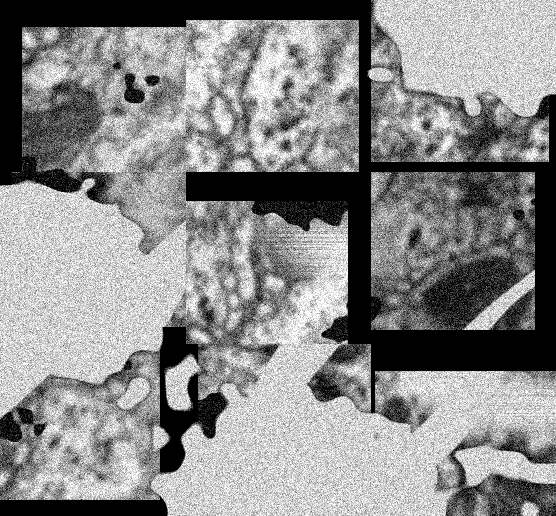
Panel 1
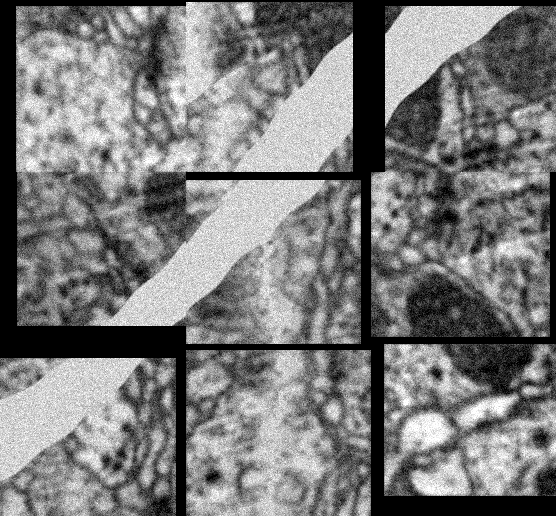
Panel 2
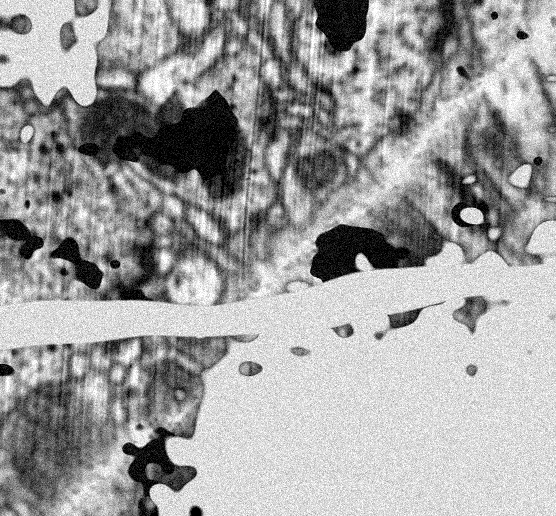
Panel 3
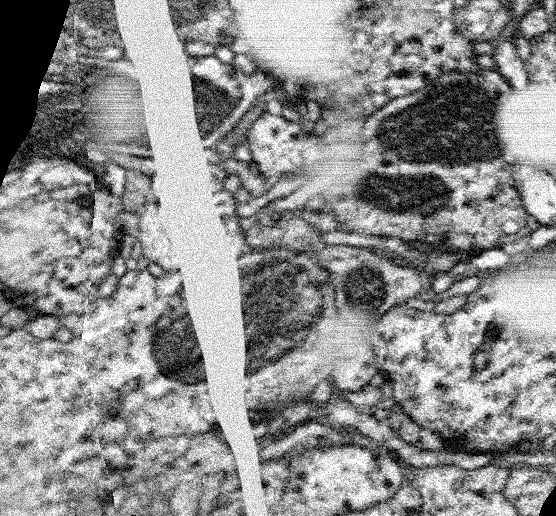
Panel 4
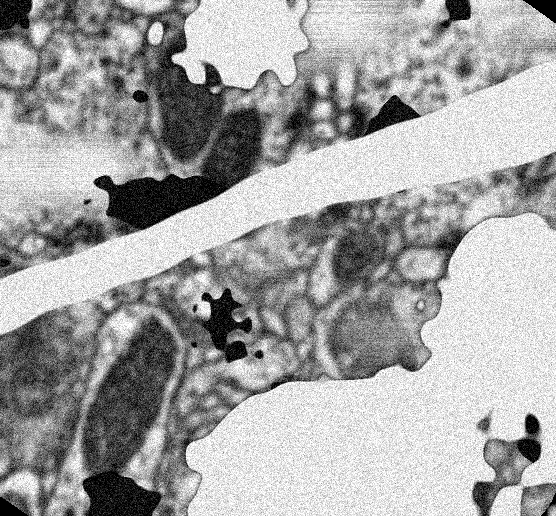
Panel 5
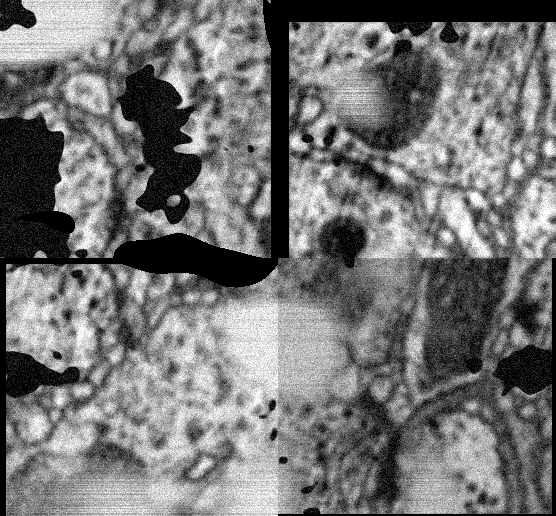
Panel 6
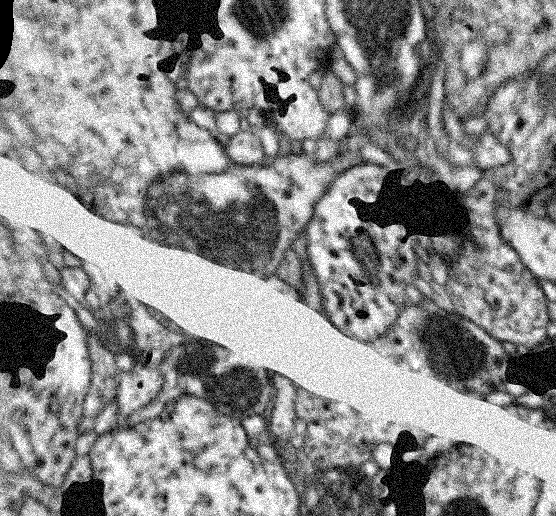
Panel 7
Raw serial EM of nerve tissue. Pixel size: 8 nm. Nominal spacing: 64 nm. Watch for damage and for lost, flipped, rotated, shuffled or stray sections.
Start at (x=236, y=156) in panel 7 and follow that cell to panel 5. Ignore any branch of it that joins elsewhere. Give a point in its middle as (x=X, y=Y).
(x=257, y=364)

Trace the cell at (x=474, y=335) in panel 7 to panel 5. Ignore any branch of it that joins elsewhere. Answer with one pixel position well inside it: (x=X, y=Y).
(x=224, y=126)

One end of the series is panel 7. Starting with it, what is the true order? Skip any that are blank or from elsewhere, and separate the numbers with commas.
7, 1, 6, 2, 4, 3, 5

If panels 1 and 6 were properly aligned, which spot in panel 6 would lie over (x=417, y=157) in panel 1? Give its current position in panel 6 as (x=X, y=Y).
(x=309, y=453)

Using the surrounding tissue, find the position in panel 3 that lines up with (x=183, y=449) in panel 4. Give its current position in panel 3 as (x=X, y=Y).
(x=514, y=259)

